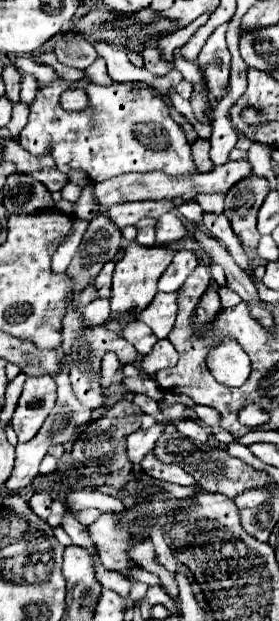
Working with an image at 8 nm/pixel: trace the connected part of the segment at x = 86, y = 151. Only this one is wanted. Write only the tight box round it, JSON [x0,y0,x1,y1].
[20,80,196,182]

